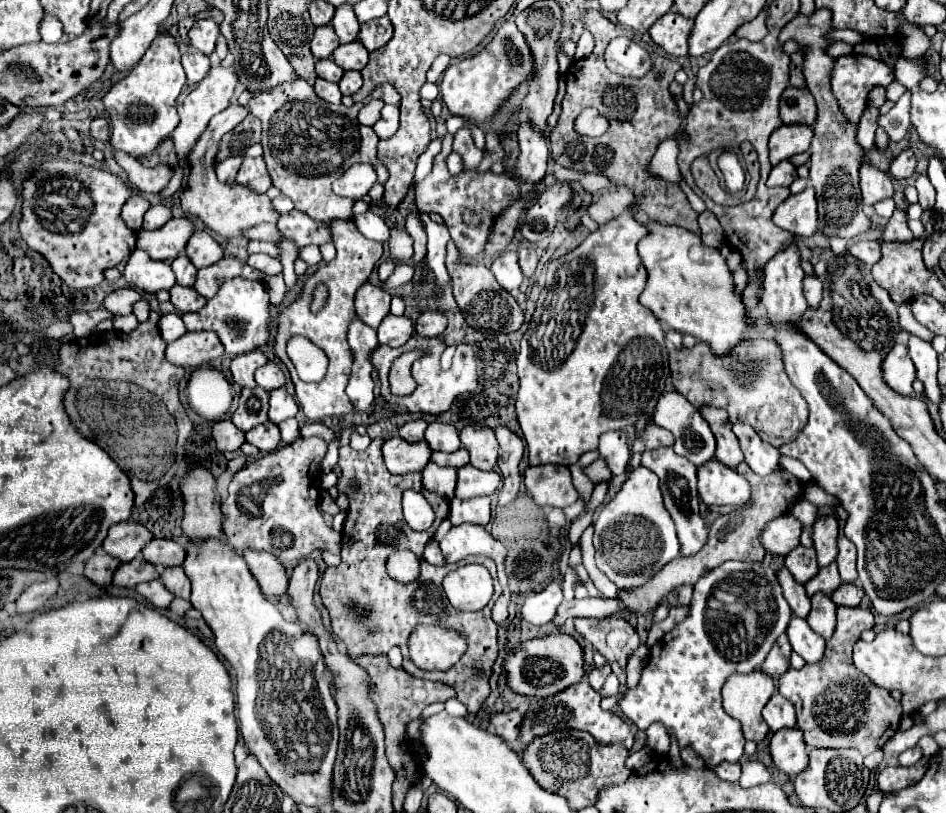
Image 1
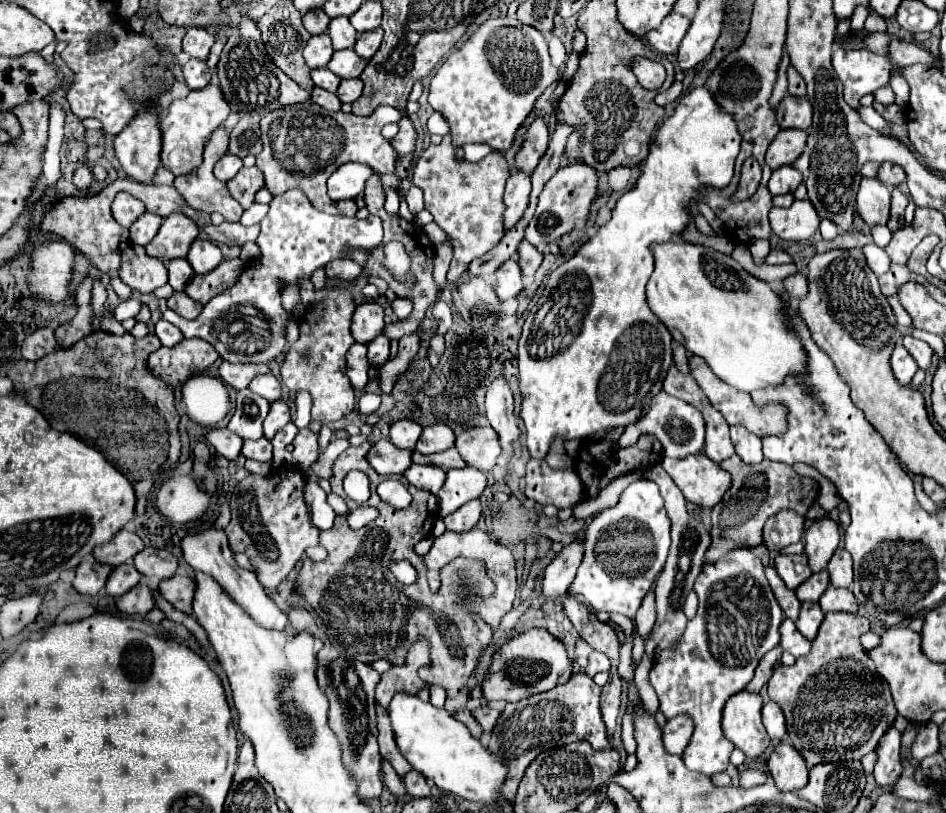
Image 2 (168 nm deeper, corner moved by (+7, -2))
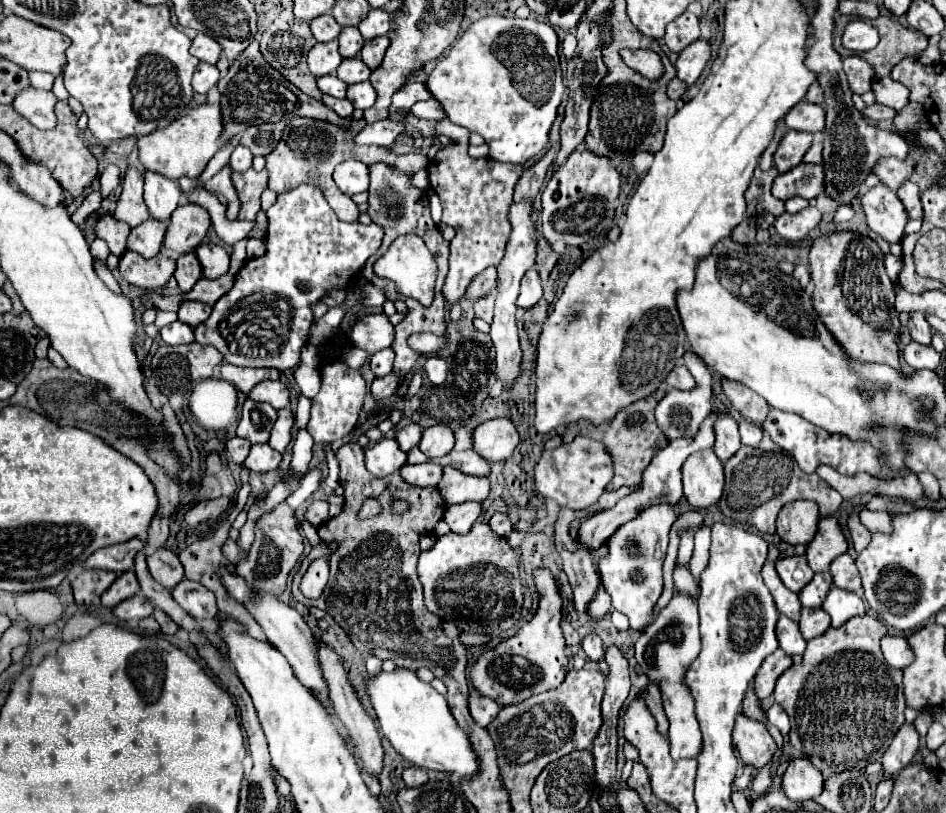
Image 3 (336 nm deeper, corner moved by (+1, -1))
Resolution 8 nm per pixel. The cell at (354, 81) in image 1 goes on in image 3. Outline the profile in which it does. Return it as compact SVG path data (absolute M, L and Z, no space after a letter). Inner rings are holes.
M364 81L362 85L352 85L348 87L348 101L352 101L354 109L370 109L376 101L376 91L368 81Z

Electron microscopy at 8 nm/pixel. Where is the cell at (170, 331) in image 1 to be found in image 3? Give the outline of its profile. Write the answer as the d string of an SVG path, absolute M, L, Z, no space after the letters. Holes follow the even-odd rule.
M174 321L160 329L160 335L166 345L182 345L194 341L194 329L190 325L184 325L182 321Z

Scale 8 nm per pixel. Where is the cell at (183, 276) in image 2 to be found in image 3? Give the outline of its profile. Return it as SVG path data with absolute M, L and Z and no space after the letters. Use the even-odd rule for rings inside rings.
M186 253L176 259L174 277L182 291L190 291L194 287L194 283L202 277L202 267L200 267L196 253Z

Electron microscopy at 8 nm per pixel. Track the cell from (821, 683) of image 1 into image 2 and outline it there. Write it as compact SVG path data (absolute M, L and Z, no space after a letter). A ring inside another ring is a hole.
M836 612L828 614L812 642L810 654L796 660L794 666L778 666L768 682L768 696L778 702L786 716L786 726L794 748L802 754L808 768L820 762L860 760L864 754L876 750L884 732L894 724L896 712L886 680L876 672L866 650L860 646L860 634L870 630L870 622L864 616Z

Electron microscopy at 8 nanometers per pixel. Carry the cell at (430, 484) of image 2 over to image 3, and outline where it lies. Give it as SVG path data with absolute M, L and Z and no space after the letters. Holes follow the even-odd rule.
M426 461L420 465L404 465L400 469L400 477L410 483L410 485L420 485L420 487L436 487L438 481L442 479L442 467L438 463Z

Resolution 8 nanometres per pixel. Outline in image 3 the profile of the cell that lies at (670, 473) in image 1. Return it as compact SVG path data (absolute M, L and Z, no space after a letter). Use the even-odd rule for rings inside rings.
M674 591L672 601L660 611L656 621L648 627L648 633L642 633L636 641L636 659L642 671L650 681L656 681L662 693L662 703L666 717L670 721L670 753L672 759L694 759L700 755L702 735L694 713L694 697L684 685L684 673L688 665L700 653L700 635L698 635L698 605L692 597L680 595Z

